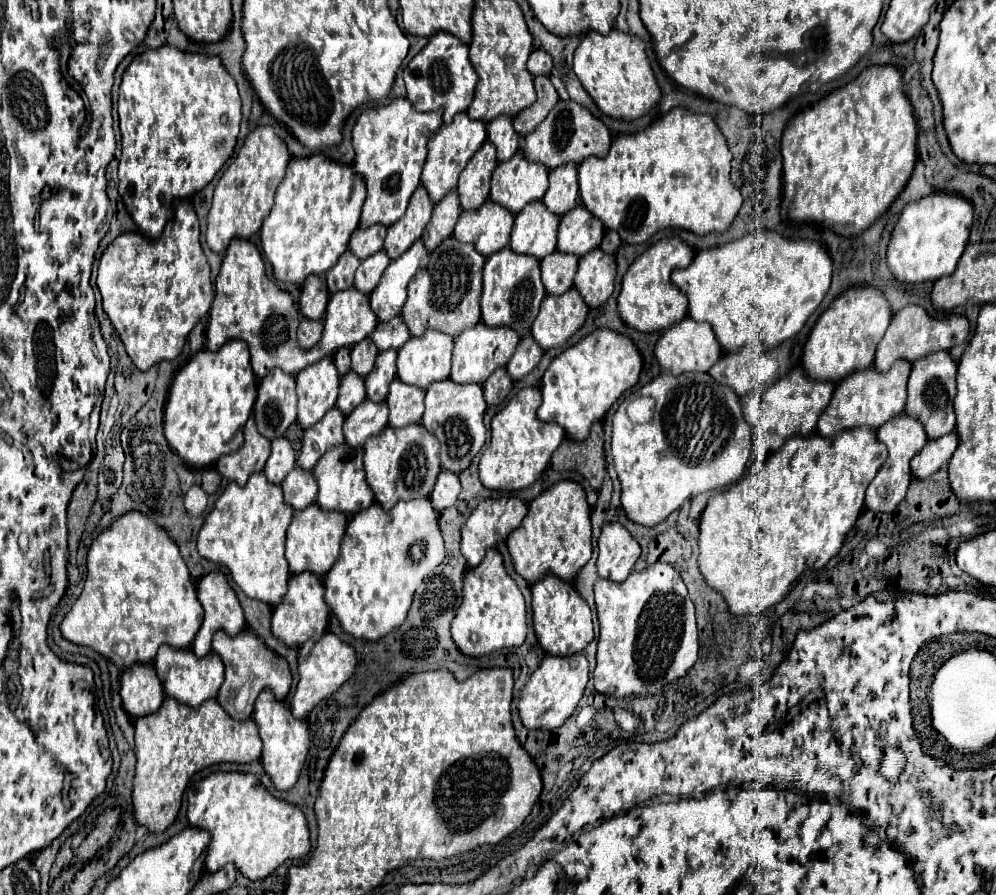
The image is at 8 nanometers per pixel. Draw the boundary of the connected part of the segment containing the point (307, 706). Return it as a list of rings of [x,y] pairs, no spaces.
[[[325,632],[321,640],[307,640],[307,644],[299,648],[299,684],[291,700],[291,714],[295,718],[305,718],[323,698],[335,692],[353,674],[355,664],[355,648],[343,642],[337,634]]]

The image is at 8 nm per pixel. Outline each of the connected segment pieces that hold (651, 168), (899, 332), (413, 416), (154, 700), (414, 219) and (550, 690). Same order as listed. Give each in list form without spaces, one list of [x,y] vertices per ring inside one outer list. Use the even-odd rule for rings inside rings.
[[[673,108],[665,116],[651,122],[645,130],[623,134],[613,140],[605,158],[589,156],[579,164],[579,192],[585,208],[595,212],[609,230],[617,230],[627,244],[641,244],[661,228],[683,228],[699,236],[709,232],[725,232],[737,216],[743,198],[729,178],[731,152],[725,136],[709,114],[691,114]]]
[[[909,304],[905,306],[903,310],[895,312],[893,314],[893,320],[883,336],[883,340],[879,342],[877,346],[877,354],[875,354],[875,368],[879,372],[887,372],[891,368],[891,364],[899,358],[903,360],[909,360],[909,362],[915,362],[931,352],[937,352],[937,350],[949,350],[957,344],[963,344],[963,340],[967,338],[969,334],[969,322],[967,318],[961,314],[953,314],[945,320],[933,320],[929,318],[929,314],[925,312],[923,306],[915,306],[915,304]]]
[[[399,378],[389,386],[389,426],[401,428],[407,424],[421,422],[423,416],[423,398],[425,390],[419,386],[409,386]]]
[[[135,662],[123,670],[121,700],[123,700],[123,708],[131,718],[157,712],[157,708],[165,700],[165,692],[153,664]]]
[[[419,186],[413,192],[411,204],[407,206],[407,212],[403,214],[403,218],[389,226],[389,232],[385,238],[385,252],[391,260],[399,258],[415,240],[421,238],[421,232],[431,218],[431,210],[433,210],[433,202],[427,190],[425,186]]]
[[[551,654],[545,656],[521,692],[519,698],[521,722],[531,730],[537,728],[555,730],[563,726],[563,722],[573,714],[575,706],[579,704],[585,684],[587,684],[587,658],[583,654],[573,654],[565,658]]]

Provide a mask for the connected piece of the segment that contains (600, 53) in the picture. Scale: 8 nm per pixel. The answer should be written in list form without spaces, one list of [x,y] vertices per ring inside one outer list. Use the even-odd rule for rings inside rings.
[[[611,28],[609,36],[595,30],[585,32],[573,56],[573,70],[597,108],[613,118],[635,120],[643,116],[661,96],[645,56],[645,42],[639,36],[631,36],[617,28]]]

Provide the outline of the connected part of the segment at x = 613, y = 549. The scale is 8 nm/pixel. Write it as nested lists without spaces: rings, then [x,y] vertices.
[[[609,522],[601,528],[597,546],[597,572],[601,578],[609,578],[613,582],[623,582],[641,556],[641,546],[619,522]]]

